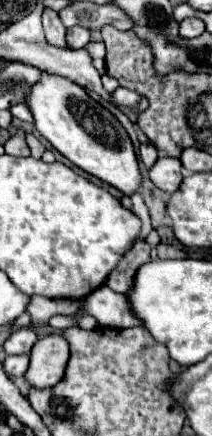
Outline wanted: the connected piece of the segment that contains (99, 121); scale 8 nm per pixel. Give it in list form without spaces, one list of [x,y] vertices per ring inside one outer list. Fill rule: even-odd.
[[[42,72],[40,80],[30,86],[30,94],[26,94],[24,104],[34,116],[36,130],[72,164],[100,178],[102,182],[112,184],[122,194],[136,192],[140,186],[140,172],[126,130],[116,116],[100,102],[92,100],[82,86],[64,76]]]

